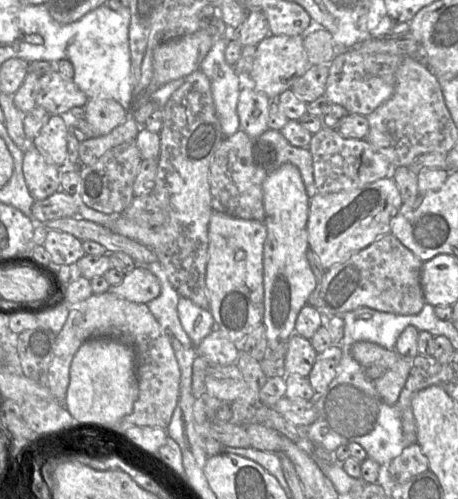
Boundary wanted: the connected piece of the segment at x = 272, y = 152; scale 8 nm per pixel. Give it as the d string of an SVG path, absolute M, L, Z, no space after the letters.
M241 129L233 135L225 137L215 152L210 165L210 191L213 211L235 218L264 221L263 182L270 173L285 163L291 163L299 169L308 197L314 197L318 191L314 182L312 154L308 148L293 146L280 131L271 129L256 138L250 137Z

